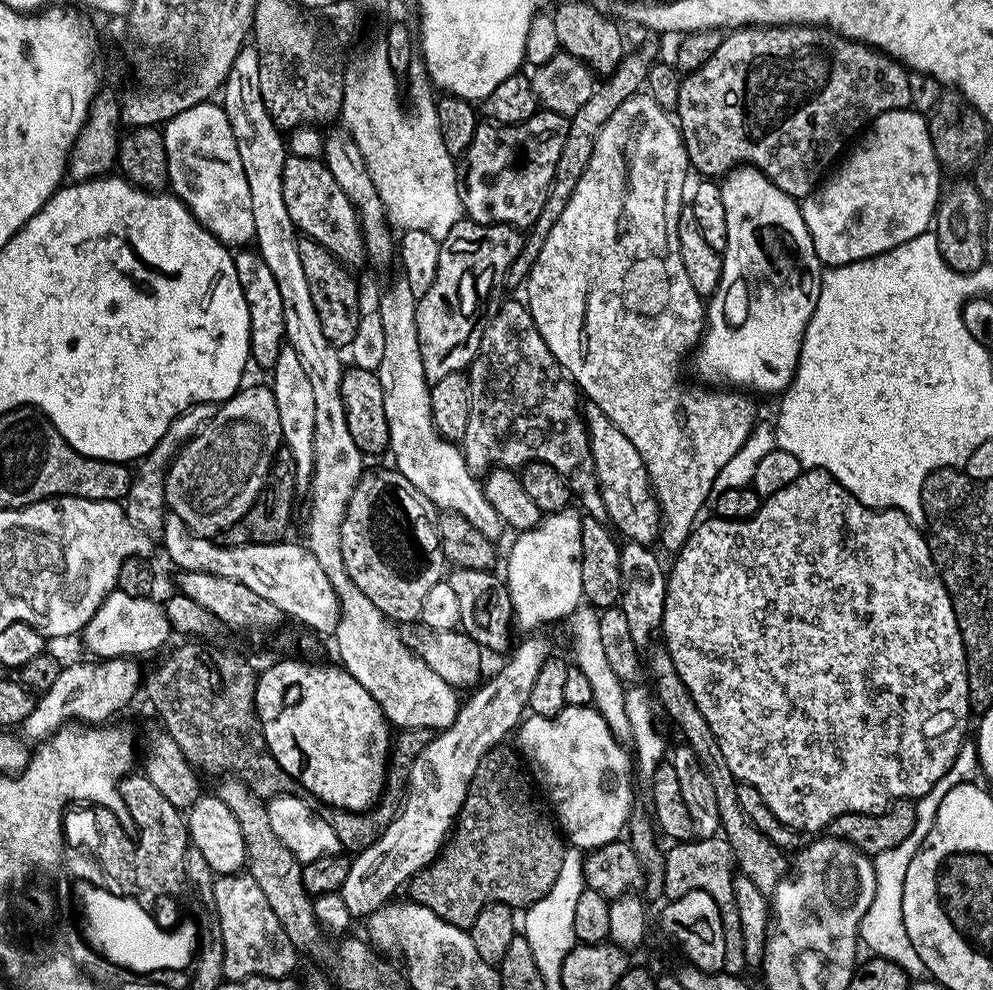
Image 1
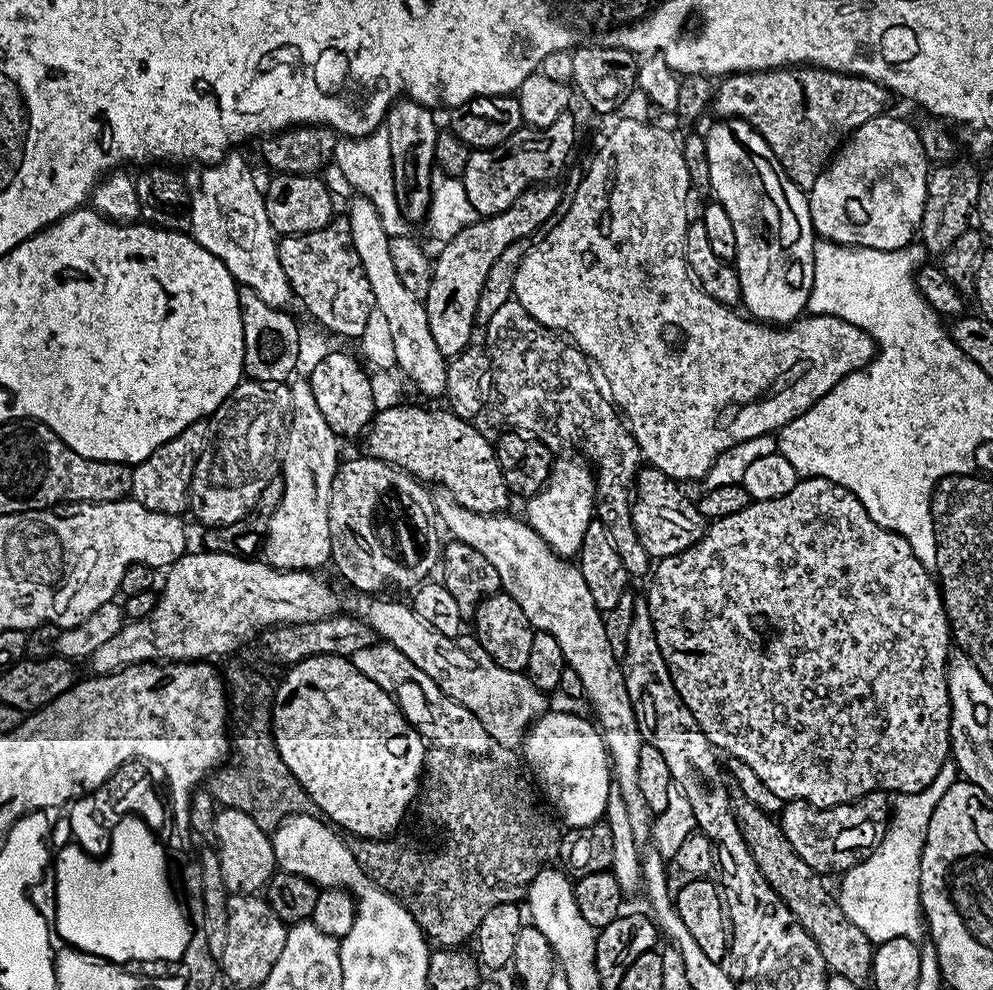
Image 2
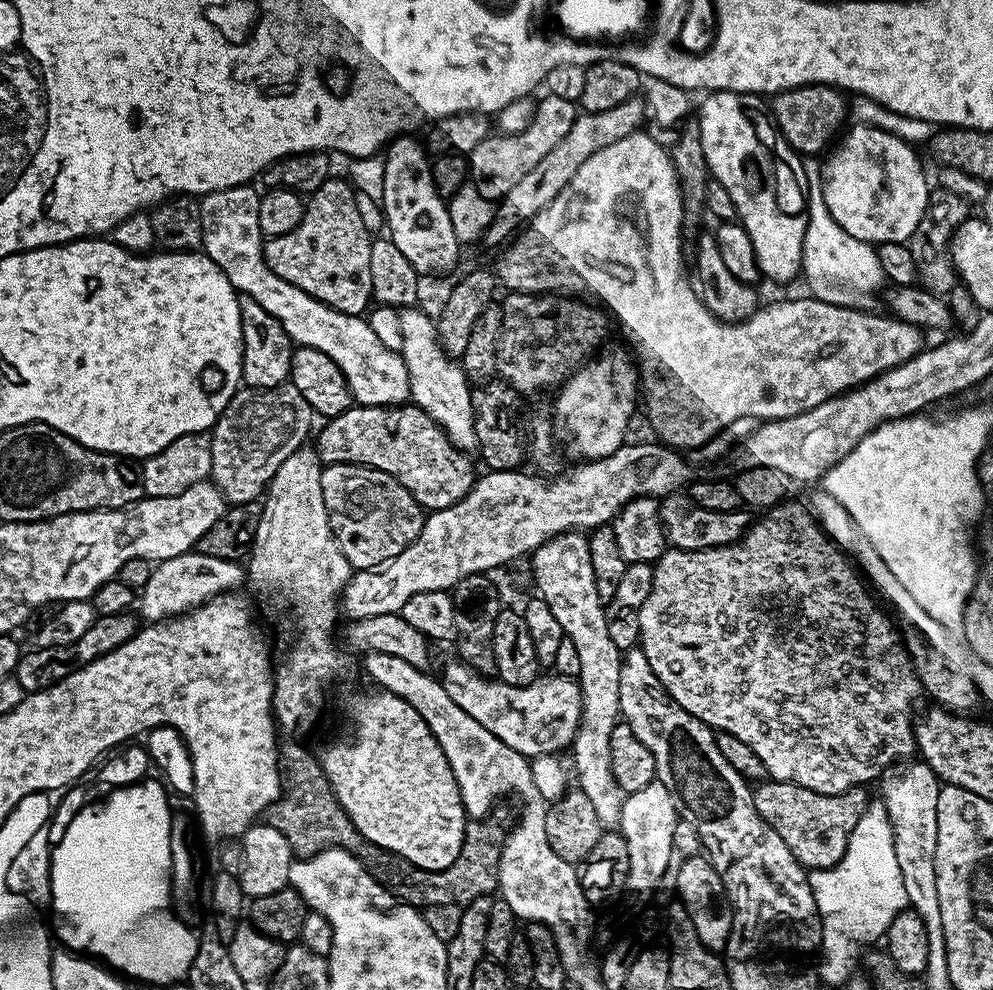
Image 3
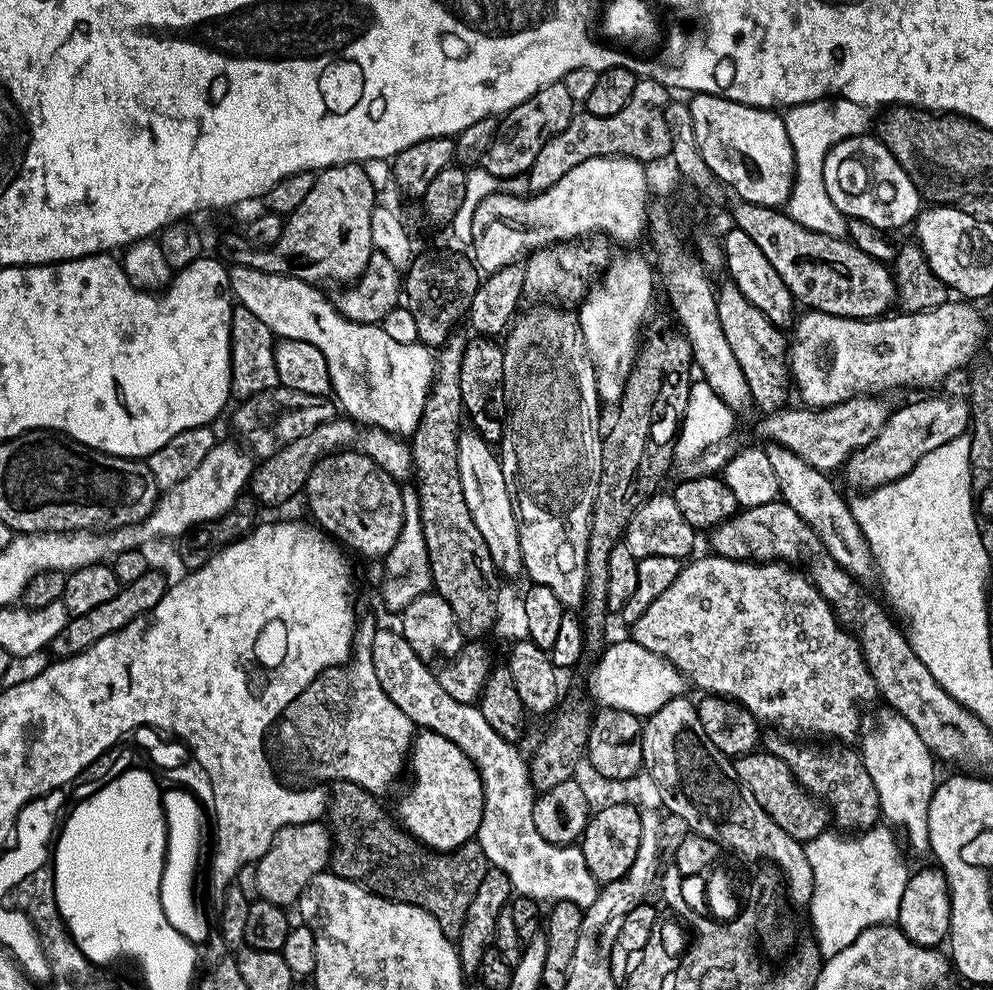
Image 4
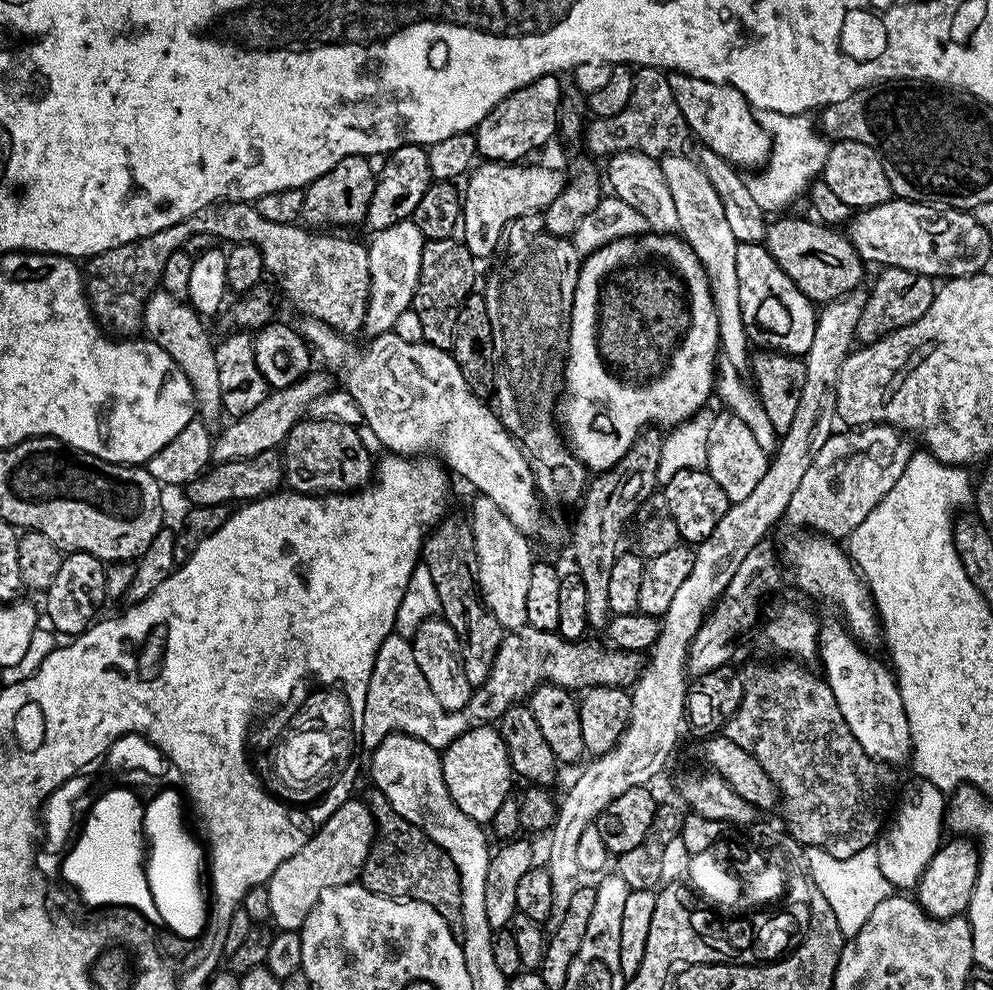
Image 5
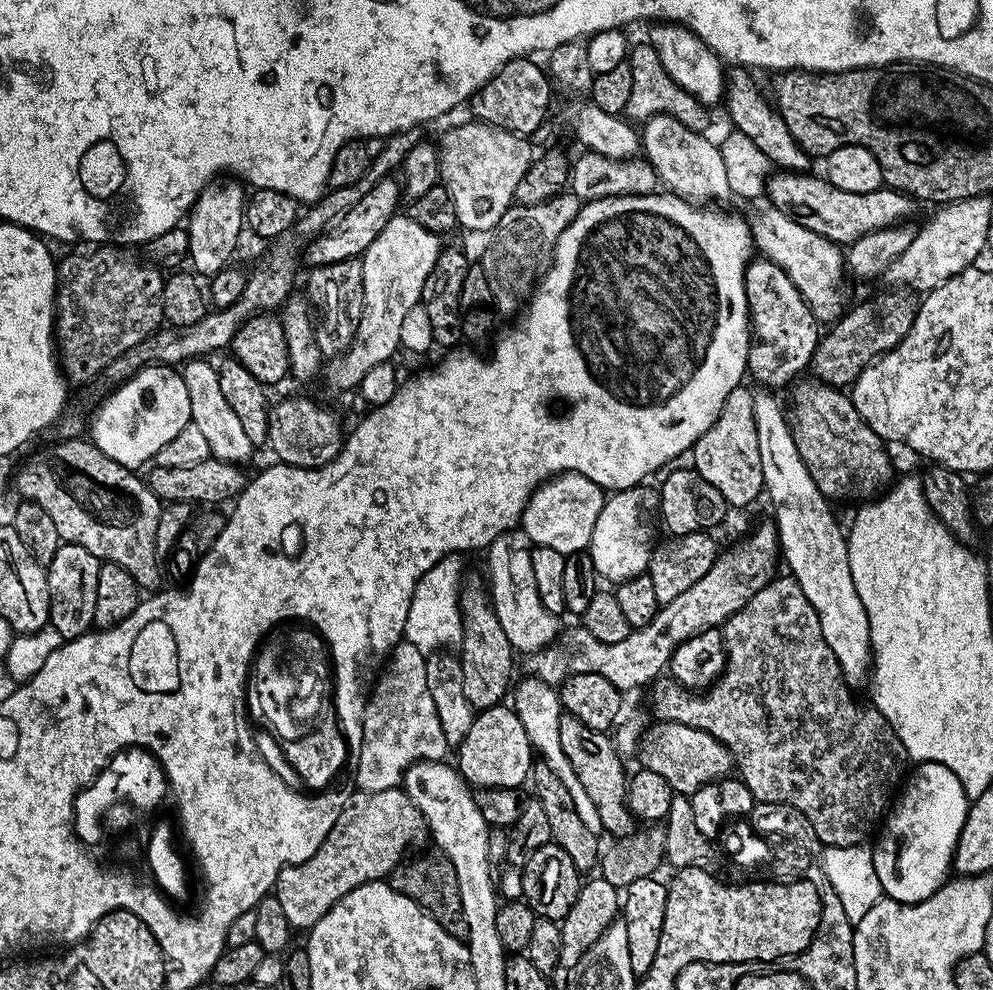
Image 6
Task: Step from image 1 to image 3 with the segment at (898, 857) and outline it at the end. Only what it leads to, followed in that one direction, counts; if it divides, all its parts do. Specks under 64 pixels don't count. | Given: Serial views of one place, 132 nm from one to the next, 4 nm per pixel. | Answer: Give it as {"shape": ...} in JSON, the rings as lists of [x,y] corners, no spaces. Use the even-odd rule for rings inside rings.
{"shape":[[[882,802],[869,803],[868,808],[862,814],[862,818],[858,818],[858,826],[854,826],[854,834],[850,834],[850,842],[846,846],[846,854],[842,854],[842,858],[833,868],[818,868],[809,875],[808,881],[812,887],[812,893],[816,899],[816,909],[820,912],[820,919],[828,925],[828,948],[836,948],[836,944],[844,944],[844,936],[856,936],[856,943],[859,946],[868,946],[871,940],[876,940],[885,935],[890,926],[890,922],[894,922],[894,918],[898,913],[905,911],[908,903],[908,895],[906,894],[906,886],[902,886],[902,870],[898,870],[898,858],[894,855],[894,836],[892,827],[890,826],[890,818],[886,814],[886,806]]]}

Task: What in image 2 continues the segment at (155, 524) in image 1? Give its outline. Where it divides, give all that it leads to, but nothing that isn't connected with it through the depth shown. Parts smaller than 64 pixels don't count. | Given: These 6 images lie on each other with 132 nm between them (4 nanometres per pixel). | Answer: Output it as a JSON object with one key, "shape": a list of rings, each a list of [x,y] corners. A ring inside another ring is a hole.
{"shape":[[[207,419],[194,422],[182,430],[170,442],[158,446],[150,458],[135,465],[132,470],[131,499],[138,501],[146,510],[154,510],[158,514],[183,517],[189,511],[188,492],[192,489],[192,479],[196,473],[202,454],[212,441],[212,425]]]}

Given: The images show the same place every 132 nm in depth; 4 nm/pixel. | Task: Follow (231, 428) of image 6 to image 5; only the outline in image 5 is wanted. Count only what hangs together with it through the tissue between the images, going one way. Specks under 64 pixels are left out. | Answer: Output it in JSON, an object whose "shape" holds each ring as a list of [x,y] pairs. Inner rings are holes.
{"shape":[[[157,290],[146,302],[142,328],[145,333],[170,354],[172,362],[180,369],[196,391],[196,410],[199,419],[213,422],[222,416],[222,390],[218,386],[218,362],[214,340],[208,337],[204,329],[205,321],[191,303],[179,300],[174,294]]]}

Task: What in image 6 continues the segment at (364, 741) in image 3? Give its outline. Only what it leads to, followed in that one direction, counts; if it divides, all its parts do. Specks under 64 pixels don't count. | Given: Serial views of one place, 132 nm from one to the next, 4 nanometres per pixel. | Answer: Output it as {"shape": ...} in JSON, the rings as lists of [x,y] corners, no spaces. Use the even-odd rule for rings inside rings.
{"shape":[[[503,703],[477,711],[472,718],[470,734],[458,745],[458,771],[469,785],[482,788],[520,788],[529,779],[534,763],[534,749],[526,726],[512,706]]]}

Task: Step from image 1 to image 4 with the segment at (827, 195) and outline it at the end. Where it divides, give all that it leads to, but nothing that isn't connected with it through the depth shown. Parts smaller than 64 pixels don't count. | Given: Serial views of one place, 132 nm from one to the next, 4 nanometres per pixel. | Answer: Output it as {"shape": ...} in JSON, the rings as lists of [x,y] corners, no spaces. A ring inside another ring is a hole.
{"shape":[[[872,134],[851,136],[826,154],[826,194],[845,218],[861,220],[881,230],[911,225],[922,211],[922,197],[914,182],[898,166],[894,154]]]}

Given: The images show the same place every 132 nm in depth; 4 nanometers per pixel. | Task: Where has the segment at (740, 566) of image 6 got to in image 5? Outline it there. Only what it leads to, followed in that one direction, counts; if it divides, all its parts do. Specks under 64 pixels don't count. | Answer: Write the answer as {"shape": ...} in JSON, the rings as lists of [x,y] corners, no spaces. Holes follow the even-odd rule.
{"shape":[[[527,626],[509,631],[500,643],[486,682],[475,685],[466,709],[467,715],[476,722],[499,721],[506,710],[527,701],[539,684],[557,684],[569,690],[587,690],[600,686],[631,686],[640,679],[646,663],[641,653],[624,652],[621,648],[611,646],[603,648],[600,644],[591,644],[590,640],[564,640],[559,631],[547,632]]]}

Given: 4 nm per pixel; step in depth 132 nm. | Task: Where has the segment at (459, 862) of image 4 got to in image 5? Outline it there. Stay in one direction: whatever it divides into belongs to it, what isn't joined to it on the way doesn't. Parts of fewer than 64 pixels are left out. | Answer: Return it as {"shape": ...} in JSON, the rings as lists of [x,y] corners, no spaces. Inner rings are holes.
{"shape":[[[369,792],[366,803],[374,810],[376,834],[370,854],[360,871],[359,883],[379,896],[426,902],[442,914],[442,922],[446,922],[452,932],[463,933],[462,886],[454,862],[450,862],[448,855],[421,828],[406,822],[406,818],[396,813],[381,792]]]}

